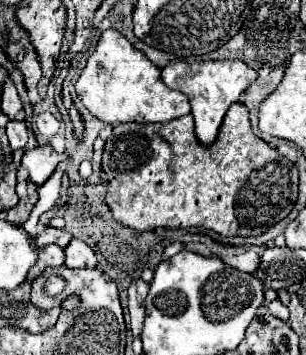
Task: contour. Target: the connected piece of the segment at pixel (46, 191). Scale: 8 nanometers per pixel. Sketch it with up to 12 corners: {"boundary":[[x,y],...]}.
{"boundary":[[56,171],[40,189],[24,229],[36,237],[36,225],[42,213],[60,201],[60,177]]}

